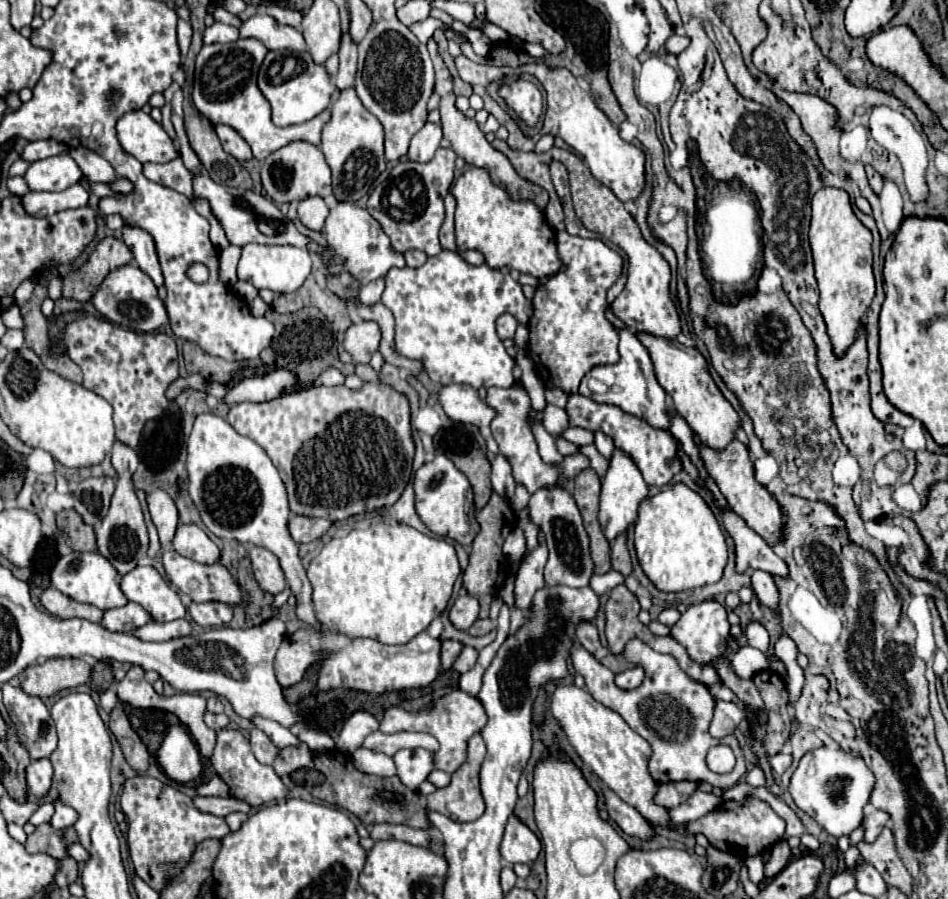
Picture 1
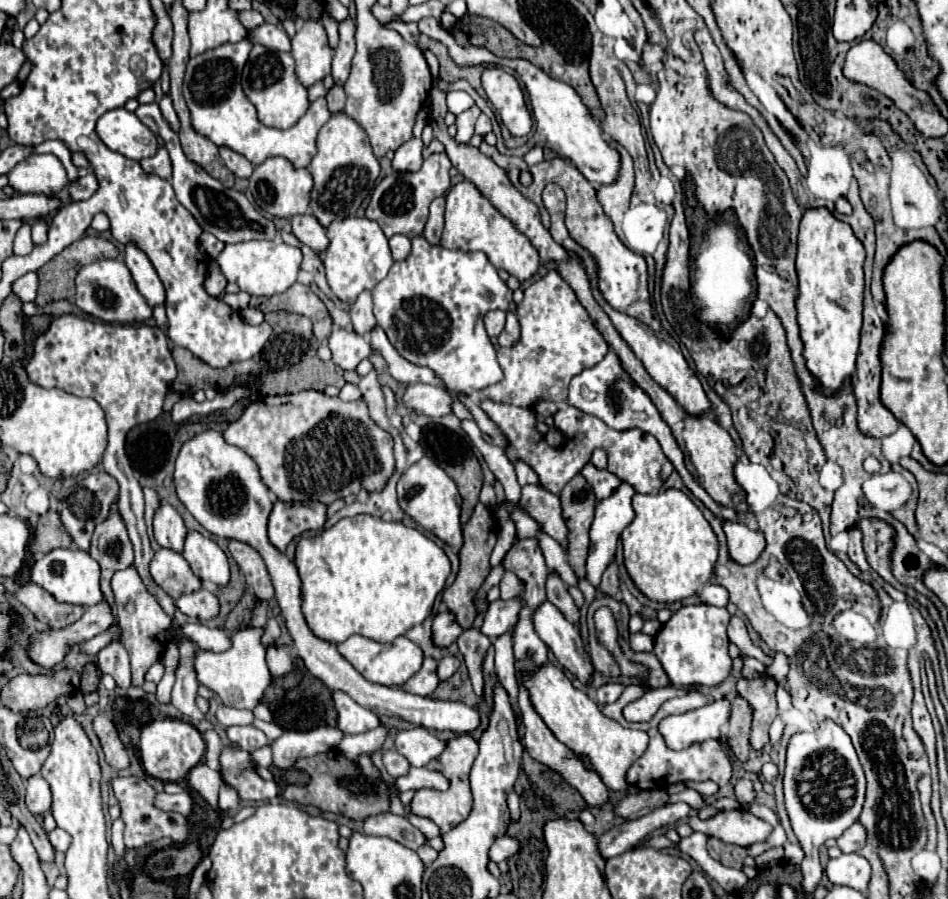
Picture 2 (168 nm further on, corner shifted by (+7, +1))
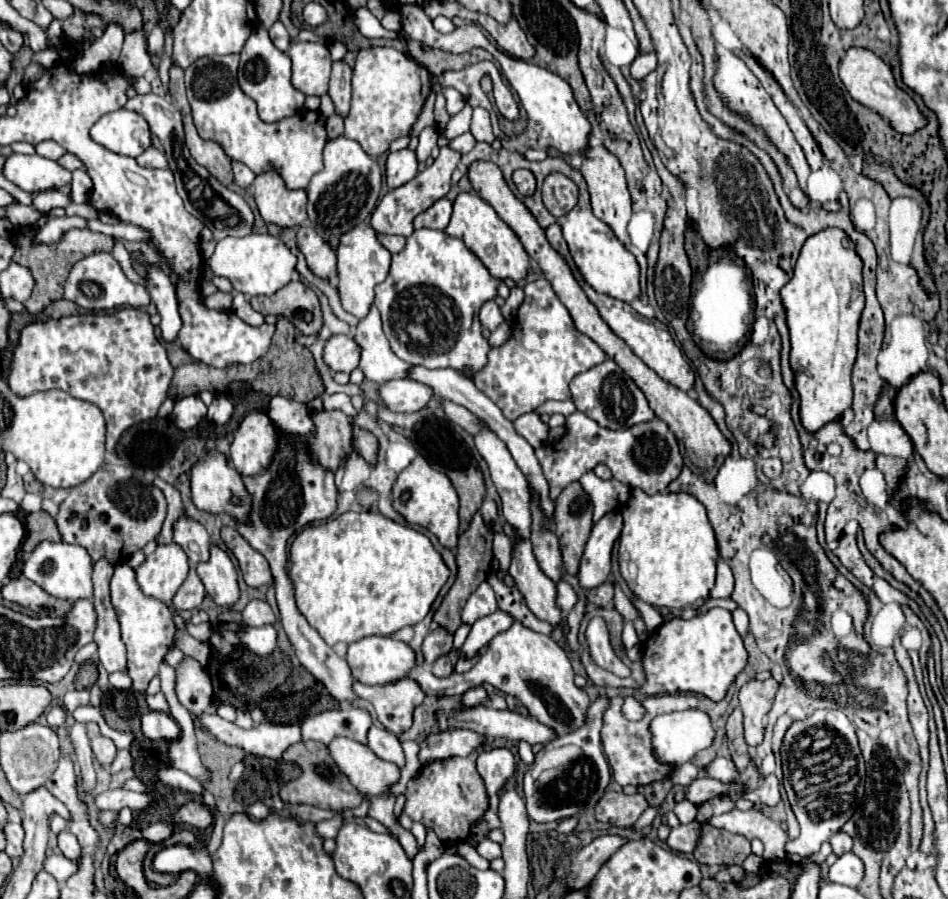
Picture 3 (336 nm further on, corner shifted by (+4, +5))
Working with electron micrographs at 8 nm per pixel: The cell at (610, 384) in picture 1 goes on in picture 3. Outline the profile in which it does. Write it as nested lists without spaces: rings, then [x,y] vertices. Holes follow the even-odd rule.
[[[606,358],[602,364],[586,370],[586,372],[574,376],[574,380],[570,382],[570,392],[572,392],[572,402],[576,404],[576,408],[580,412],[584,412],[586,416],[590,416],[592,420],[596,420],[602,428],[622,430],[622,428],[630,428],[634,424],[648,422],[654,418],[654,412],[650,410],[648,400],[642,394],[642,390],[610,358]]]

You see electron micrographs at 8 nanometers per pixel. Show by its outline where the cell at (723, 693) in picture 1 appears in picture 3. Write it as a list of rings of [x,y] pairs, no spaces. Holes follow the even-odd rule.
[[[626,698],[626,702],[624,702],[624,714],[626,714],[628,720],[640,720],[644,716],[644,708],[640,706],[638,700]]]

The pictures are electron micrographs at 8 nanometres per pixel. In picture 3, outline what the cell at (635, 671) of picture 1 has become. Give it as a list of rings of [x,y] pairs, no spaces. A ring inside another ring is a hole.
[[[606,696],[594,700],[588,708],[582,728],[566,736],[558,736],[550,744],[544,744],[542,750],[536,754],[534,764],[526,770],[524,776],[524,802],[530,820],[544,824],[572,816],[578,818],[584,814],[586,808],[598,804],[610,782],[610,766],[604,756],[600,740],[602,714],[606,706],[608,706]]]

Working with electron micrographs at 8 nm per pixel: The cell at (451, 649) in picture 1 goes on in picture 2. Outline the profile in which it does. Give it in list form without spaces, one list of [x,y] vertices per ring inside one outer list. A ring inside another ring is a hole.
[[[425,658],[423,668],[407,680],[405,690],[411,694],[419,694],[419,696],[429,696],[435,692],[439,684],[439,676],[437,676],[437,660],[435,658]]]

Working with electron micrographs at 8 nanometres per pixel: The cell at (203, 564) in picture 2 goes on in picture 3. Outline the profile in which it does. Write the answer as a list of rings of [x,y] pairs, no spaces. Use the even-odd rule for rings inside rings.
[[[212,546],[210,560],[198,564],[198,576],[206,588],[206,594],[216,602],[216,606],[232,608],[240,598],[238,574],[224,550]]]

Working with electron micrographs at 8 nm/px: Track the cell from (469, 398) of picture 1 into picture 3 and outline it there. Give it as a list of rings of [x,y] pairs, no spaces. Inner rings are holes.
[[[388,380],[378,388],[380,402],[392,412],[418,412],[432,396],[430,386],[414,380]]]

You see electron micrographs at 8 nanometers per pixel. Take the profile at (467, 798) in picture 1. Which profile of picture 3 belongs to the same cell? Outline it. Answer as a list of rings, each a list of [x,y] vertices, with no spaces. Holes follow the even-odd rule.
[[[472,752],[468,758],[454,756],[426,764],[406,786],[404,814],[408,814],[410,820],[422,822],[426,828],[434,830],[442,842],[468,840],[472,824],[480,820],[488,808],[488,792],[476,770],[476,756],[478,754]]]

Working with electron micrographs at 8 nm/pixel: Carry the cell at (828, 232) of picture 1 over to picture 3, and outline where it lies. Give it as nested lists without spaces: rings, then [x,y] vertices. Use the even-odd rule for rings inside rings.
[[[826,228],[810,236],[800,252],[792,280],[780,290],[782,306],[786,310],[786,324],[790,330],[790,366],[794,372],[794,384],[800,394],[800,422],[814,434],[828,422],[842,418],[852,404],[852,366],[856,360],[858,322],[864,308],[862,292],[862,262],[854,252],[854,244],[840,228]]]

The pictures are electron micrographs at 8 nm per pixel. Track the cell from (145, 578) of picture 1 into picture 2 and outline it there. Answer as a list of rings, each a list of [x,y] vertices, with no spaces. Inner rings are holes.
[[[133,566],[119,570],[113,580],[111,588],[115,594],[115,612],[117,612],[117,622],[123,630],[123,646],[129,652],[131,658],[131,670],[133,670],[133,686],[143,684],[145,672],[155,664],[161,654],[165,652],[165,646],[169,642],[169,628],[171,628],[171,616],[161,608],[161,604],[151,596],[141,580],[141,576],[135,572]]]

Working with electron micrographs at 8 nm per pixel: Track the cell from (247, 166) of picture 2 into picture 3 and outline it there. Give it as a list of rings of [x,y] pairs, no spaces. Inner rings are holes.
[[[232,162],[232,170],[234,170],[234,182],[240,188],[248,188],[256,178],[256,174],[250,168],[246,168],[244,164],[240,164],[240,162]]]

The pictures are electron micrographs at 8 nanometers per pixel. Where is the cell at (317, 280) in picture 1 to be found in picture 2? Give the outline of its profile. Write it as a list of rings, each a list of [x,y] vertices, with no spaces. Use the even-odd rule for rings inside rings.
[[[295,282],[287,292],[275,294],[271,298],[261,298],[257,308],[261,312],[295,312],[309,316],[315,326],[315,336],[317,340],[325,340],[331,334],[333,320],[325,308],[325,304],[319,300],[319,296],[309,288],[299,282]]]

